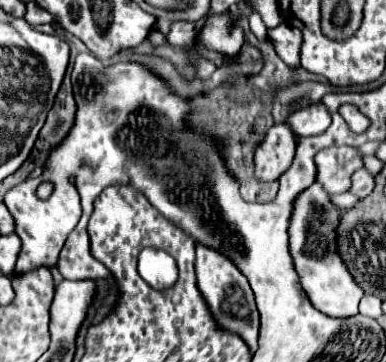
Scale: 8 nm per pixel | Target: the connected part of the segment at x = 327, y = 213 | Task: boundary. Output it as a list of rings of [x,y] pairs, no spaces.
[[[313,184],[297,198],[297,208],[293,210],[293,220],[289,226],[291,234],[291,256],[301,278],[301,286],[307,292],[313,306],[333,318],[349,318],[359,310],[359,300],[363,288],[355,282],[353,274],[343,264],[337,252],[337,226],[343,210],[337,208],[321,184]]]

